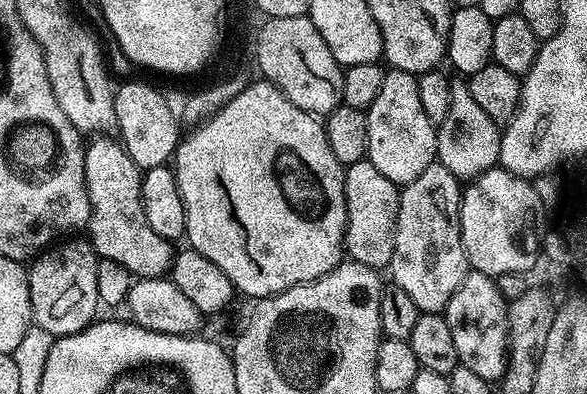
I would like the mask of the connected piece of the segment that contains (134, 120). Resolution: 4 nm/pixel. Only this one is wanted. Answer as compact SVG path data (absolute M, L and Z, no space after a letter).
M125 80L121 84L125 85L115 90L113 101L118 140L130 155L130 159L134 159L134 163L142 171L168 165L173 160L176 146L182 140L182 132L180 133L179 127L176 126L177 114L172 114L167 99L154 86L147 85L144 81L132 80Z

